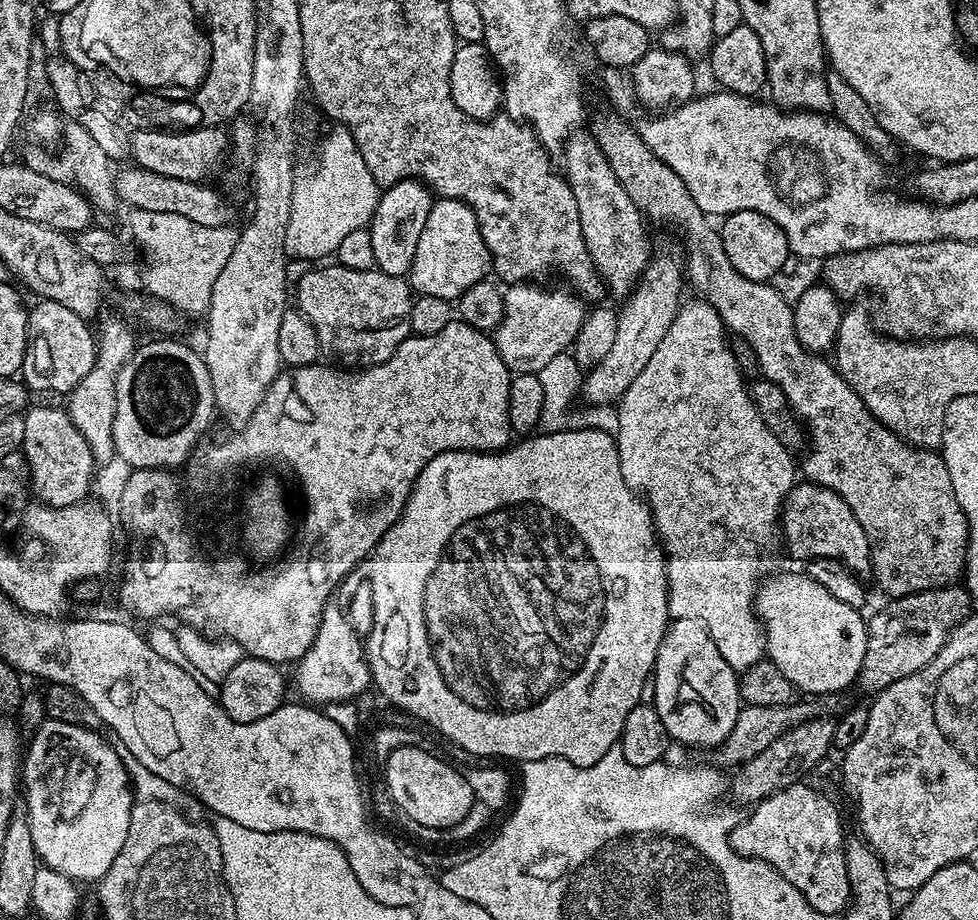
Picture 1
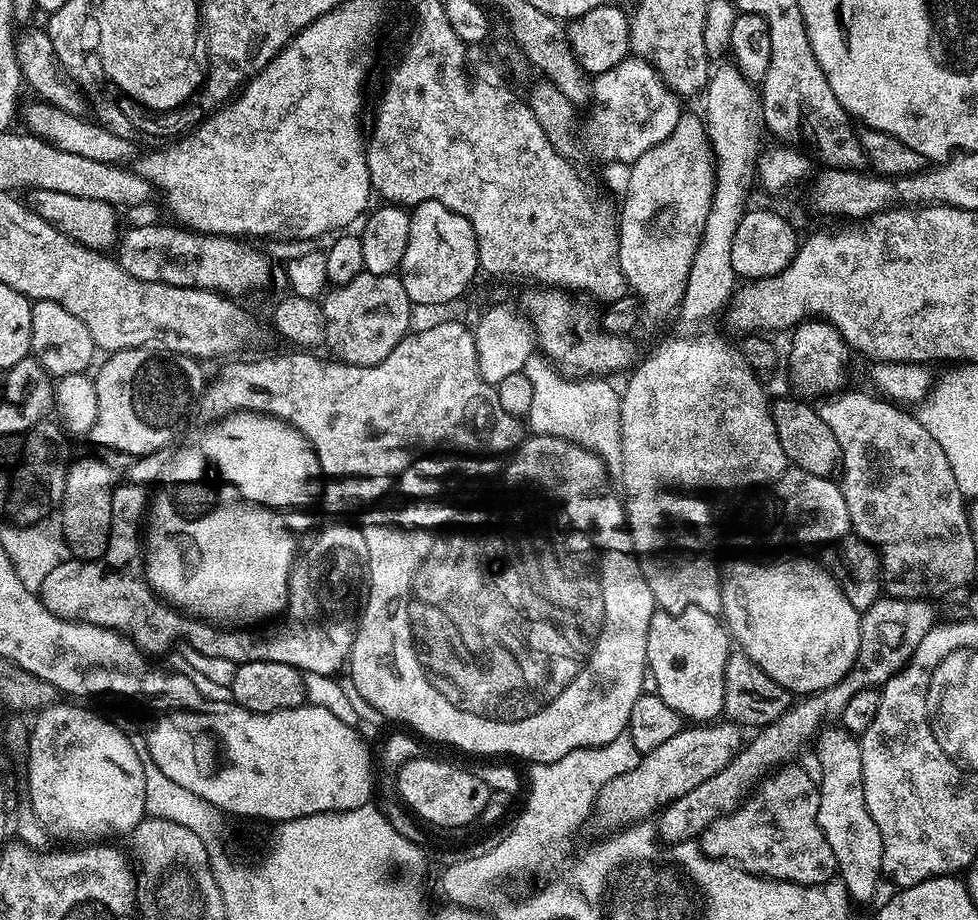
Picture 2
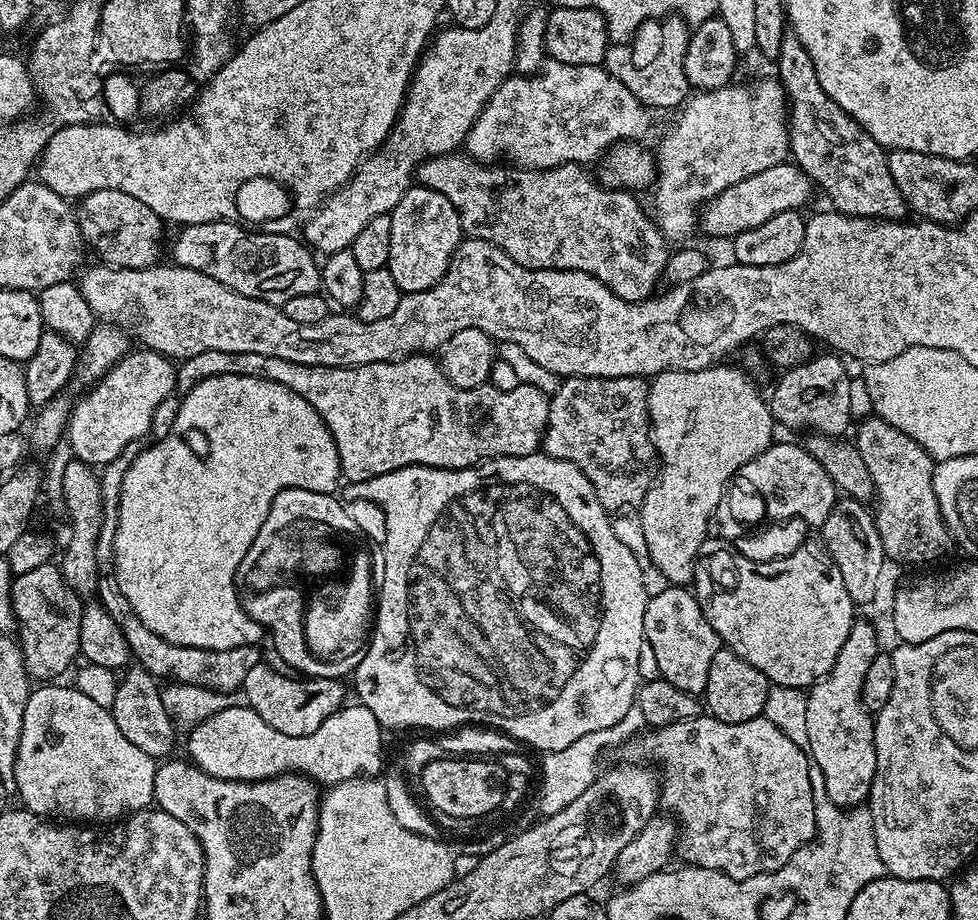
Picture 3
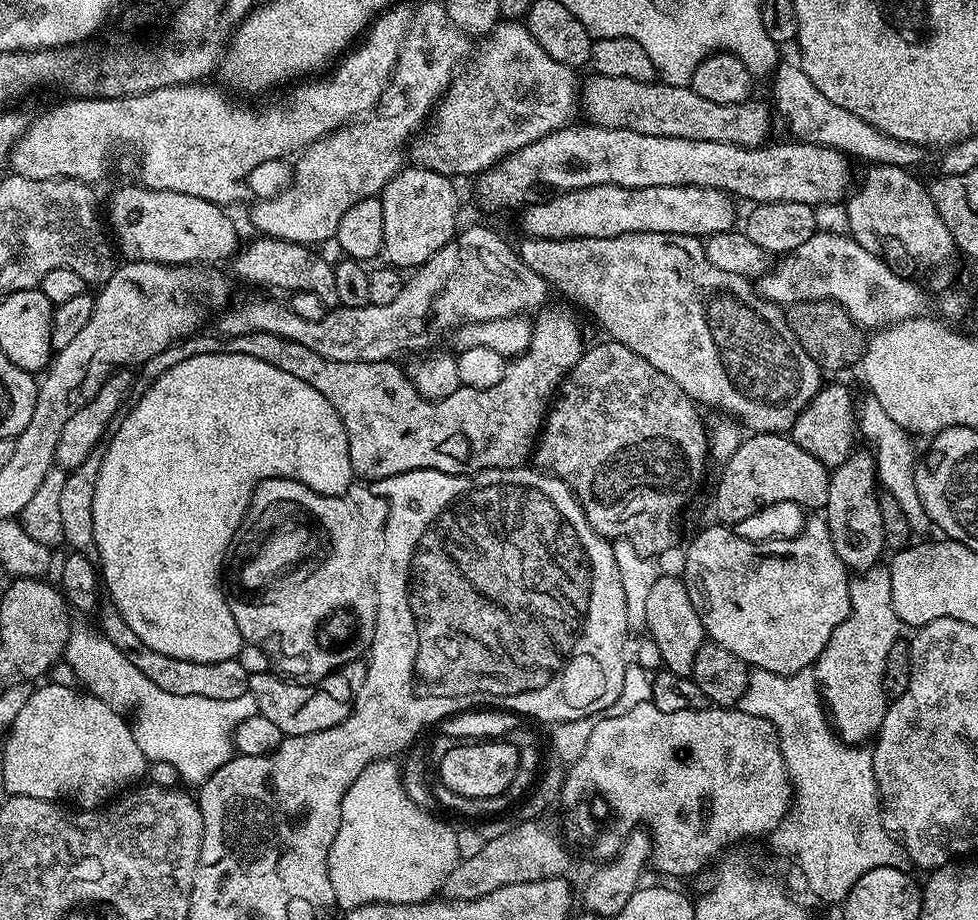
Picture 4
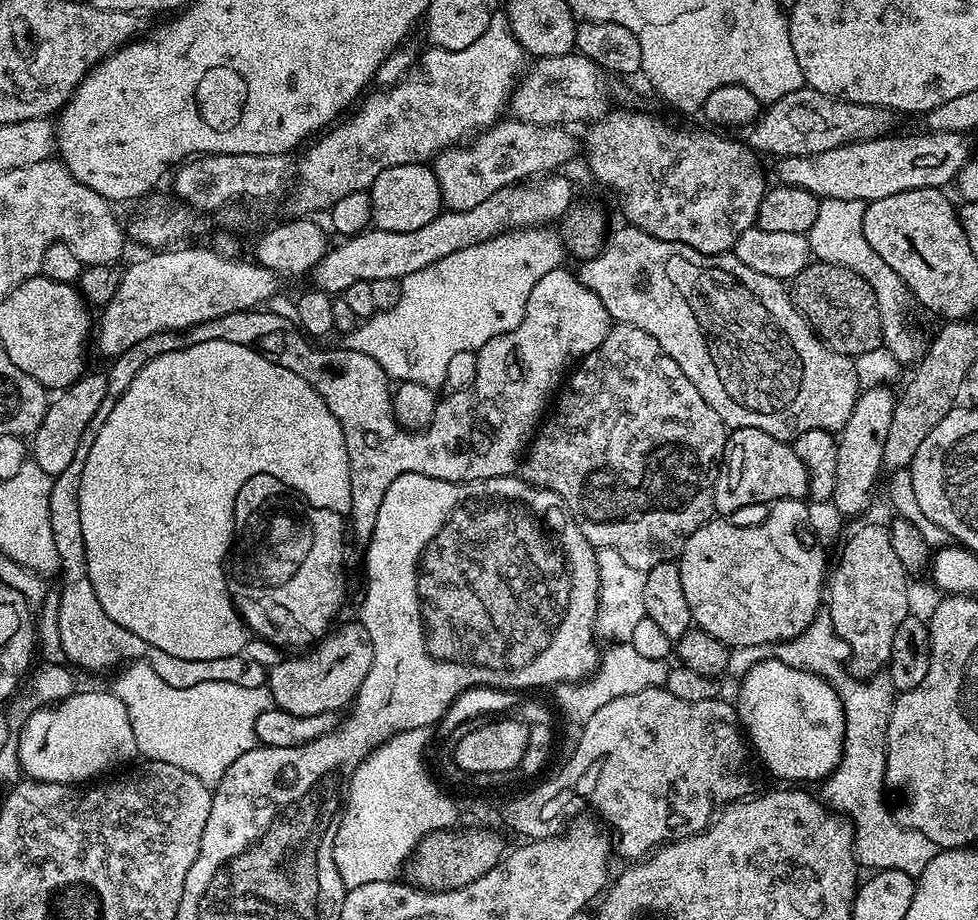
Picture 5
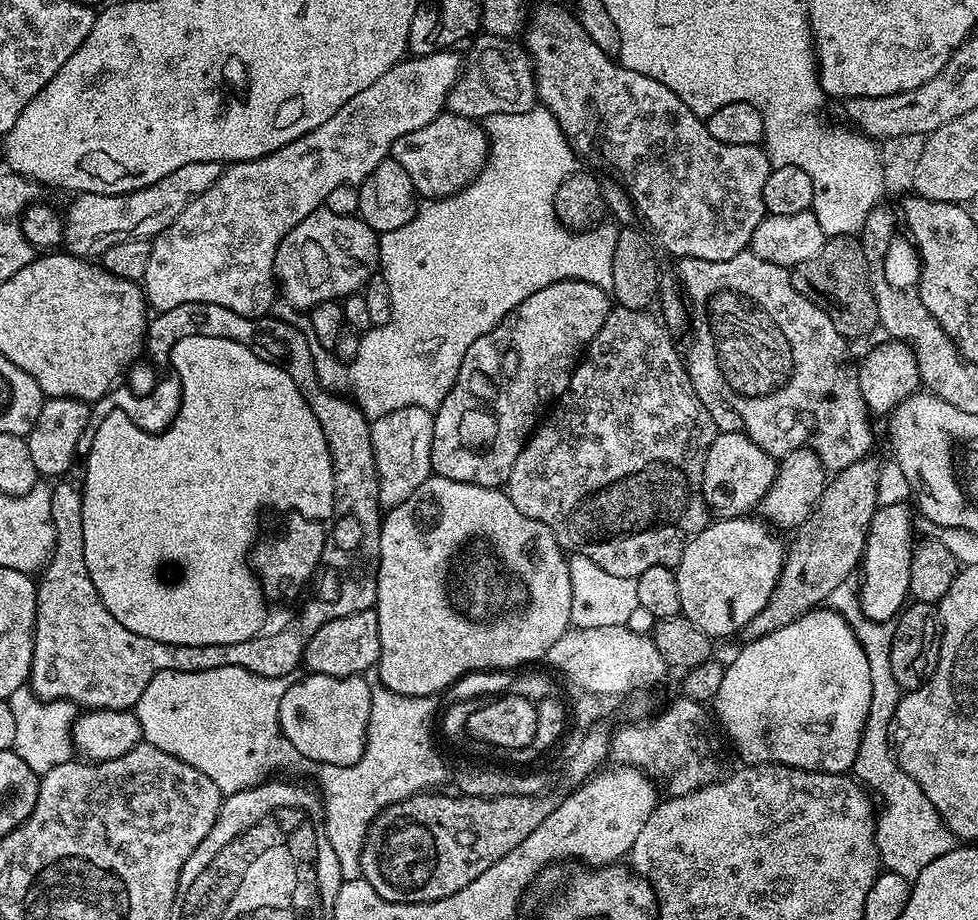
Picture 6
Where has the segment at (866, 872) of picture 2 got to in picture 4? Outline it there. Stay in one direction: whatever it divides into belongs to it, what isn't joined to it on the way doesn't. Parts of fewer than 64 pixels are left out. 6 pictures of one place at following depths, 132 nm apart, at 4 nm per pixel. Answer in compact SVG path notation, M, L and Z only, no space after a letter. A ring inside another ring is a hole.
M877 566L857 575L848 585L850 590L851 616L847 616L830 634L830 642L817 658L810 675L818 689L819 699L826 709L826 716L832 719L835 735L849 746L860 746L871 741L880 731L890 698L884 693L884 671L888 661L888 651L897 647L902 631L898 614L892 605L890 594L890 574L888 568Z

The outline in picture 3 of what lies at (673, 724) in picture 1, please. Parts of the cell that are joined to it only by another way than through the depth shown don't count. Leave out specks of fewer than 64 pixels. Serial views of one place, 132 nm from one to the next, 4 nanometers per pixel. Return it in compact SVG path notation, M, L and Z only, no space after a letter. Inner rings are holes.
M664 586L661 592L653 591L649 595L644 615L644 638L647 651L652 651L652 660L660 671L657 672L659 679L670 682L670 686L678 686L678 690L686 690L691 696L700 696L703 693L706 686L706 670L710 670L710 662L722 645L714 626L706 622L706 614L702 614L695 595L687 587Z

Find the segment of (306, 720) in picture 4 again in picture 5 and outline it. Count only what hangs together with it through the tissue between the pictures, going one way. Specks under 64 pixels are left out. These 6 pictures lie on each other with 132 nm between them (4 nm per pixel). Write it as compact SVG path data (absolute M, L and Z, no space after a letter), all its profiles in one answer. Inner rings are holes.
M359 622L338 628L311 650L289 655L292 656L289 660L267 669L266 687L271 703L289 717L320 716L323 712L336 712L344 707L347 709L360 693L374 658L370 634Z

